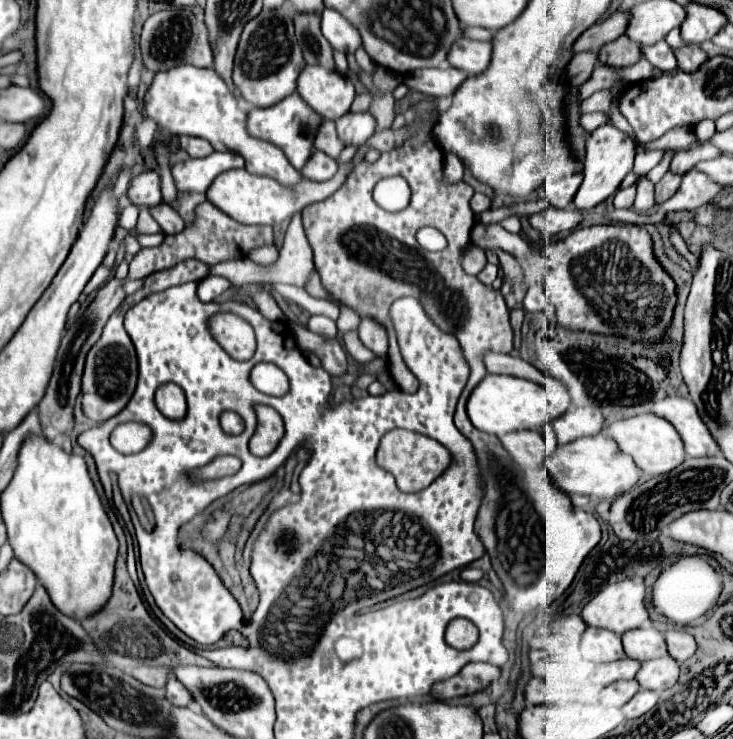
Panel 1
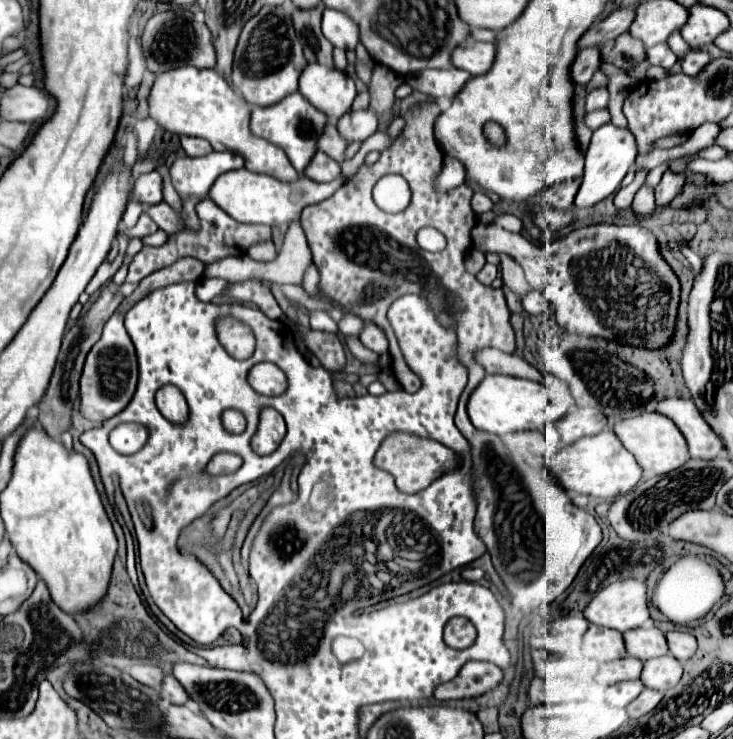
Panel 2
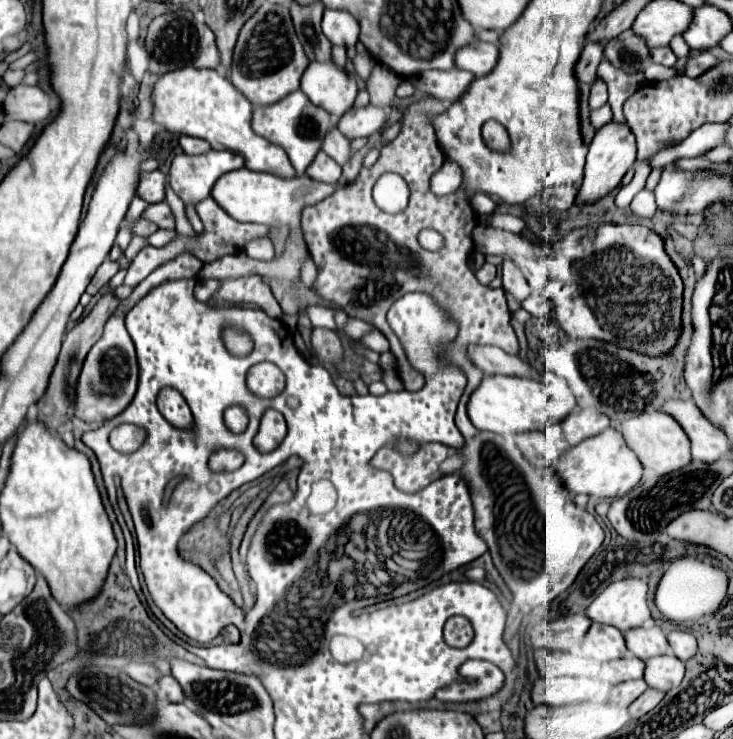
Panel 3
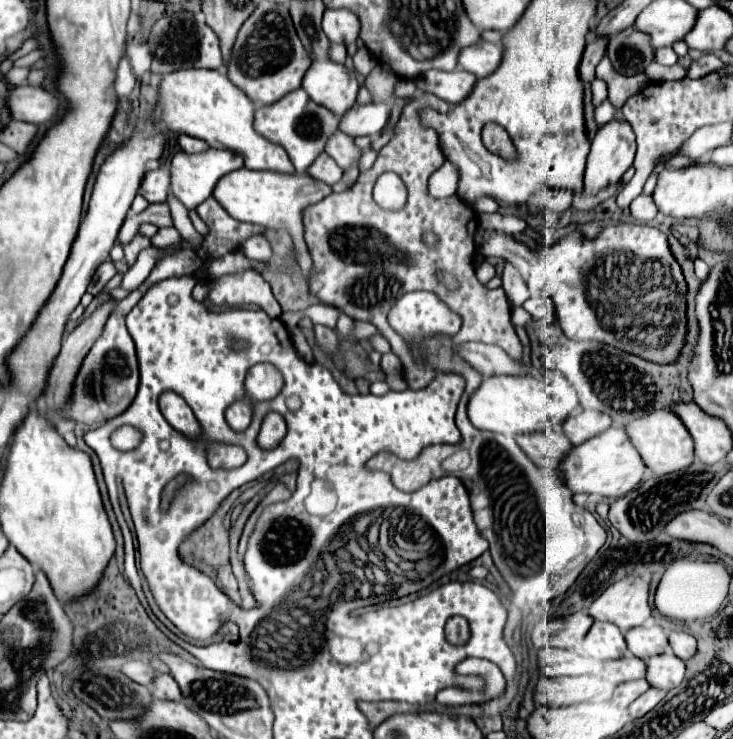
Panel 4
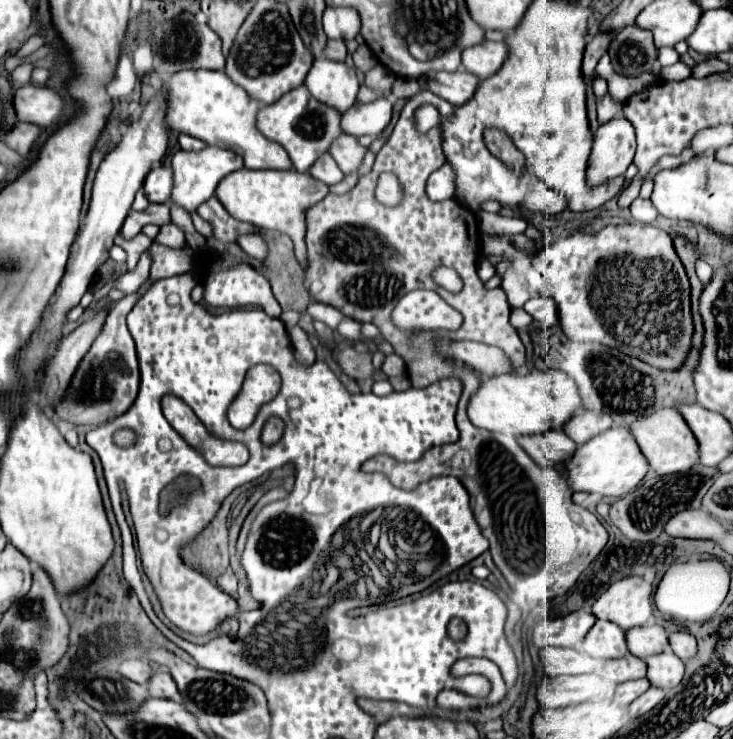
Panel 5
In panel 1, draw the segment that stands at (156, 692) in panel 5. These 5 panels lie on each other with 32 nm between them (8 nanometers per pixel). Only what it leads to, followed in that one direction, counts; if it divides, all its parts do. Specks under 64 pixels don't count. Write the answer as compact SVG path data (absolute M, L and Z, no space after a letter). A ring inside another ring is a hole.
M174 676L168 678L168 682L164 686L164 696L174 706L188 706L192 702L192 696L188 696L188 690Z

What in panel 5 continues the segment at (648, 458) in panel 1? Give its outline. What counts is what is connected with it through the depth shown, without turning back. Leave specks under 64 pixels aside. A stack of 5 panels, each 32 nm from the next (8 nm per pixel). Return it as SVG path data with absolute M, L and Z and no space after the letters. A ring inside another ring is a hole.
M662 408L652 416L644 416L644 420L636 420L636 424L630 424L630 432L636 436L640 450L658 476L688 472L698 462L698 440L678 408Z

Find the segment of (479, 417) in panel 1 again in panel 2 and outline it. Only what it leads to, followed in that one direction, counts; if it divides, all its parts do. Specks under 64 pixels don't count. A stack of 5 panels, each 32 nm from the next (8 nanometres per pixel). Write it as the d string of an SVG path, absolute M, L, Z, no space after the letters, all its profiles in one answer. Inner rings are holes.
M550 375L549 388L542 382L514 378L514 376L486 376L478 388L472 392L468 400L468 416L478 430L486 430L492 434L508 434L522 430L544 430L546 422L556 422L564 418L570 406L574 406L574 398L562 380Z

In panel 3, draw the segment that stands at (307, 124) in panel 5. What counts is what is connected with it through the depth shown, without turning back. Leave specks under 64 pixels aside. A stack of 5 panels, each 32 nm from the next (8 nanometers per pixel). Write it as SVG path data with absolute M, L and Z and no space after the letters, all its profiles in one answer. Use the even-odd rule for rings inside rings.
M296 90L272 106L256 106L252 116L252 128L272 144L282 146L292 166L296 168L296 174L304 174L306 168L316 158L316 154L322 150L322 142L326 134L332 128L336 128L336 122L324 108L312 104L302 90Z

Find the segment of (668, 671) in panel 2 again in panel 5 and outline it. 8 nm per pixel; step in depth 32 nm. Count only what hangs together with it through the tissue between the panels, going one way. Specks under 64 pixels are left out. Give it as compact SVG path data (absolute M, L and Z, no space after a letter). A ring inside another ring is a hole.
M672 652L648 656L646 664L648 664L646 678L656 688L664 688L664 690L674 688L684 676L684 662L676 658Z

